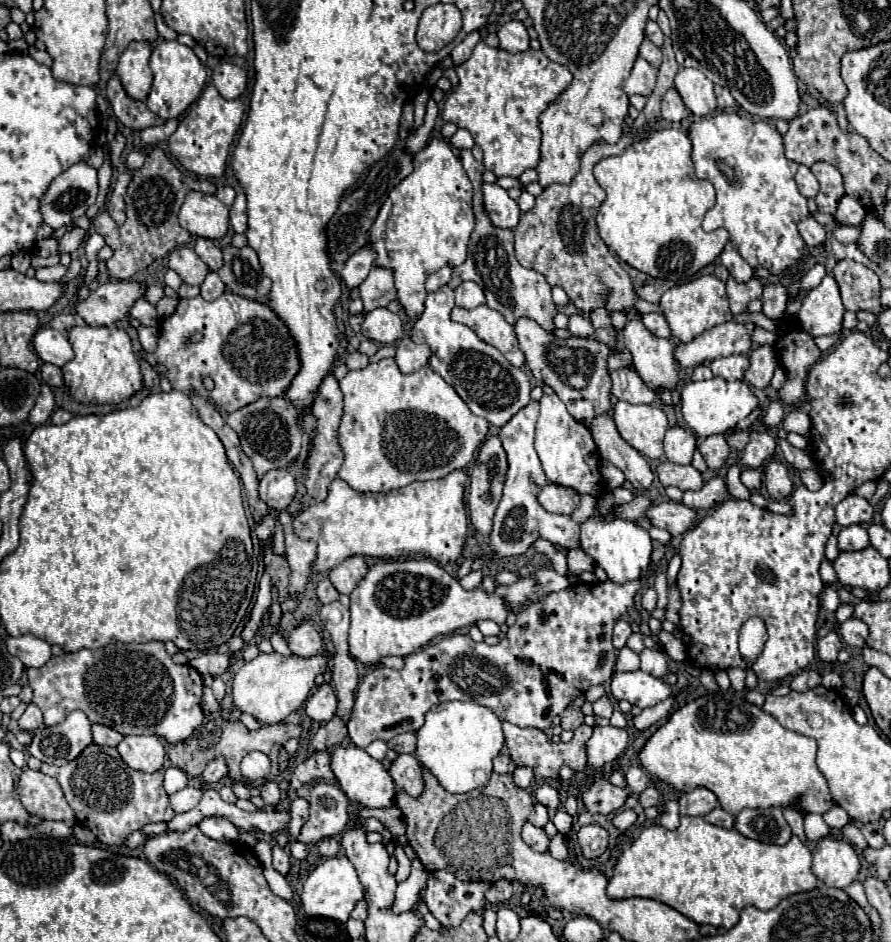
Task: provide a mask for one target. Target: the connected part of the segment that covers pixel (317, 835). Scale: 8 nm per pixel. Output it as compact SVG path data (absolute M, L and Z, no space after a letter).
M315 784L309 794L311 816L303 824L303 830L297 840L303 844L311 844L321 838L341 834L349 820L347 804L347 796L335 784Z

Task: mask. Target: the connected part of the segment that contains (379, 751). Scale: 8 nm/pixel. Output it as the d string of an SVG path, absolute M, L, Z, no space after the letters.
M375 740L365 748L365 752L371 754L373 758L377 758L377 760L383 760L385 754L387 754L387 742L385 740Z

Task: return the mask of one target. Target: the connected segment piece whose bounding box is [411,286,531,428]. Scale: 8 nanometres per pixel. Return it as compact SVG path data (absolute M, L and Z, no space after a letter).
M449 286L431 292L425 300L425 312L411 330L411 340L415 344L427 344L431 348L429 366L463 398L473 414L501 428L529 404L529 376L521 368L511 366L497 348L479 340L471 328L453 322L449 318L453 306L455 294Z

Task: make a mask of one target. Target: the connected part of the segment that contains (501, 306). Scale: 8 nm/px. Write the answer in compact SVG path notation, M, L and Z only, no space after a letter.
M461 150L461 162L463 162L463 168L465 168L471 184L473 184L475 230L471 234L467 260L461 266L453 268L453 278L451 278L449 286L455 290L461 282L471 280L483 288L485 298L487 298L487 306L499 310L501 316L505 318L505 322L515 324L519 318L531 318L543 330L553 334L553 330L555 330L553 318L557 314L557 306L551 300L551 286L545 282L545 278L539 272L519 266L519 262L513 254L513 230L501 230L501 228L491 226L491 222L483 210L483 202L481 202L481 184L483 184L481 174L485 170L483 164L473 158L471 150Z

